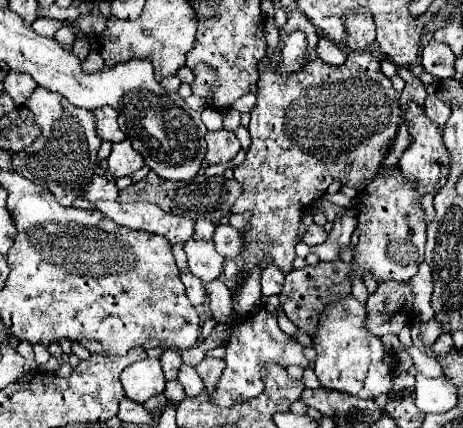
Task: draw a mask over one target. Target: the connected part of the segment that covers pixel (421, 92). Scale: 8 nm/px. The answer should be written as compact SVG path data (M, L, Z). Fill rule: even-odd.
M399 67L397 75L399 75L401 79L405 79L405 83L407 83L405 89L401 91L401 99L399 99L399 101L401 101L401 107L403 107L407 101L417 101L419 105L423 105L423 101L425 101L425 97L427 97L425 85L411 75L409 67Z

